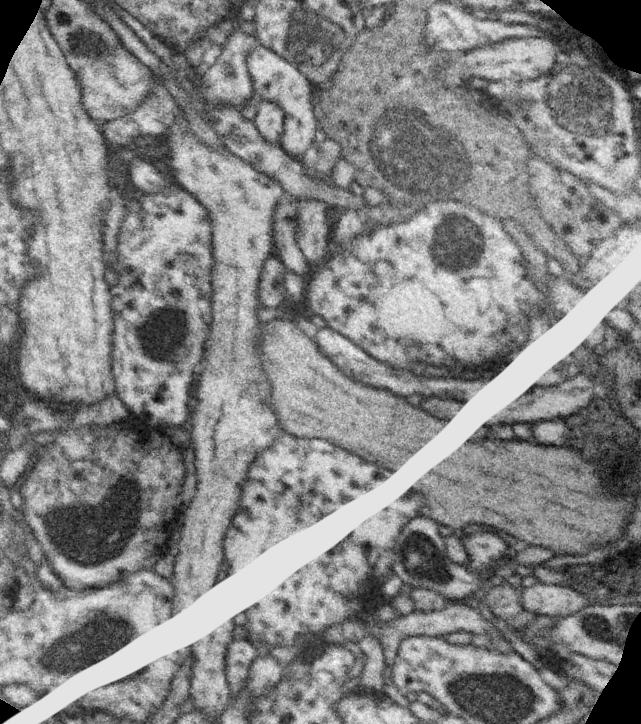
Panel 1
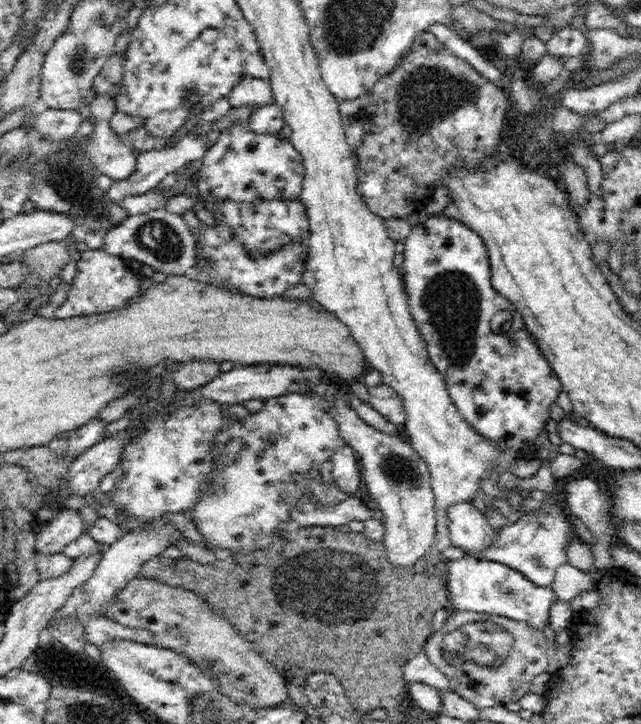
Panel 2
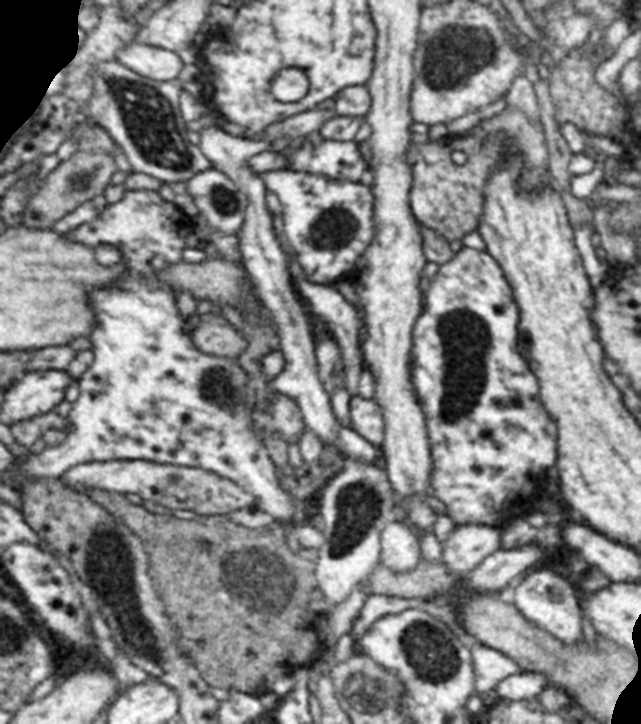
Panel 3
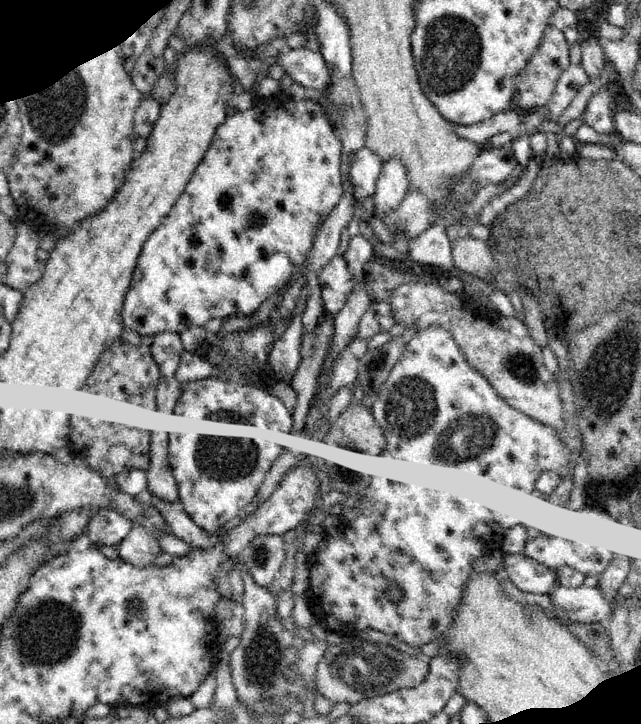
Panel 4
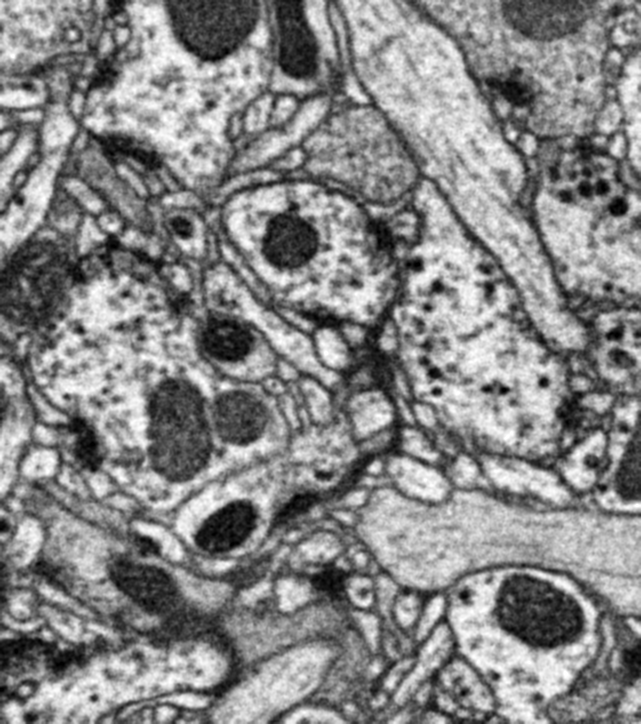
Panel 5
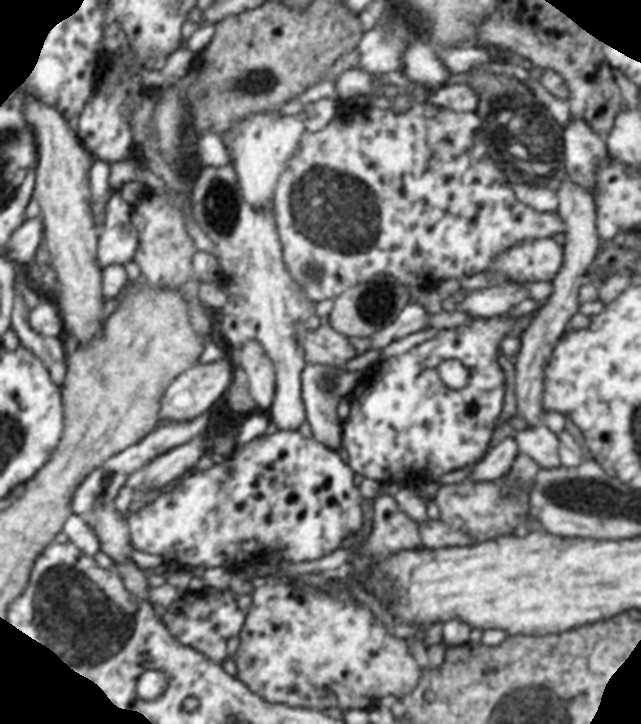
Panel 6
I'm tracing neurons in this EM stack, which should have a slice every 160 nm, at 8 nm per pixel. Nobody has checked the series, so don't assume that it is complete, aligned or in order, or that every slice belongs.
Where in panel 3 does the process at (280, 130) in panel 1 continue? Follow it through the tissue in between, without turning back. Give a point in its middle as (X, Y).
(400, 550)

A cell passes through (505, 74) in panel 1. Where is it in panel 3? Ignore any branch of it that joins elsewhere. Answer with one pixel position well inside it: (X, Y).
(148, 705)

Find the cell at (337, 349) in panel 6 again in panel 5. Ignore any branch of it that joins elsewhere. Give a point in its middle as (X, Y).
(318, 401)

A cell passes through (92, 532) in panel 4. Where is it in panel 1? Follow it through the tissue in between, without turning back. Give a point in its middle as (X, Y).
(264, 670)

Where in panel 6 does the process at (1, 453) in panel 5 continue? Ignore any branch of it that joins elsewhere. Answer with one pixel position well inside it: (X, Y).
(426, 71)

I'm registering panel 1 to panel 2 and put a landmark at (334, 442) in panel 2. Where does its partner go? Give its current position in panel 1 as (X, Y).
(344, 280)

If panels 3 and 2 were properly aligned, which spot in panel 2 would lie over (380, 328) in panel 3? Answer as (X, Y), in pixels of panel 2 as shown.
(365, 324)

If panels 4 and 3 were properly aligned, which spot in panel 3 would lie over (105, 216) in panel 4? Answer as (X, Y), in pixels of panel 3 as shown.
(567, 309)

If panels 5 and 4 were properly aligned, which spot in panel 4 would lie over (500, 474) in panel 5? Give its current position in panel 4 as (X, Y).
(345, 140)

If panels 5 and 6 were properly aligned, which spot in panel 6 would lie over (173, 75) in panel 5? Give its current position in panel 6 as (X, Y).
(638, 377)

